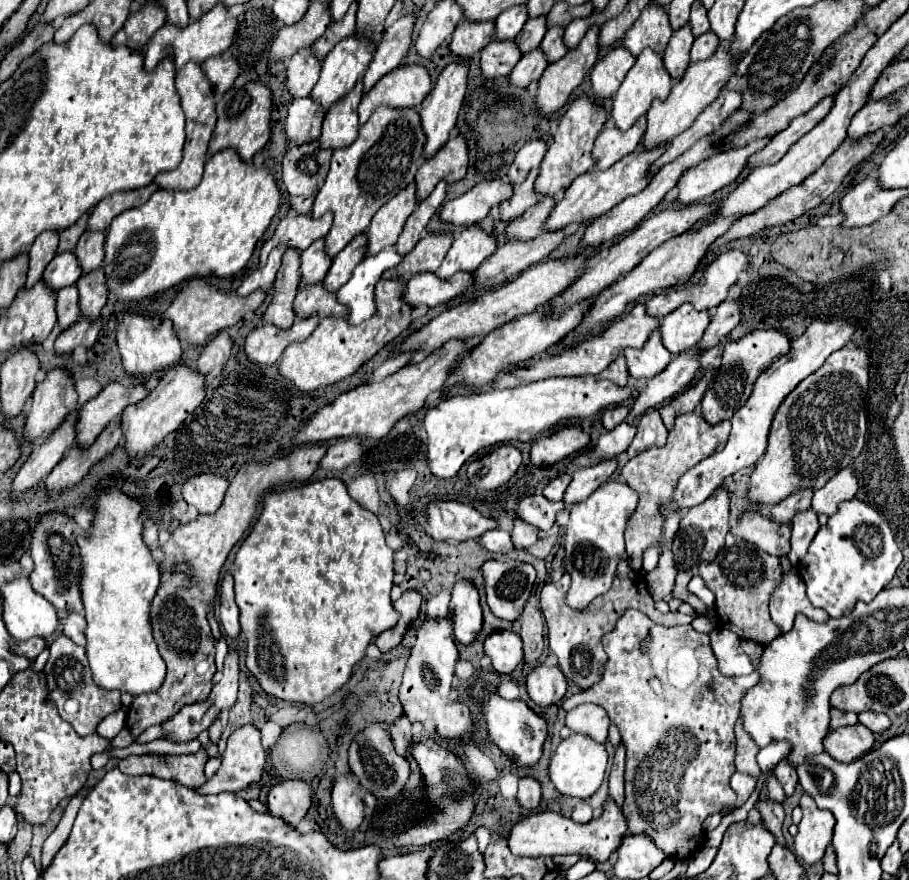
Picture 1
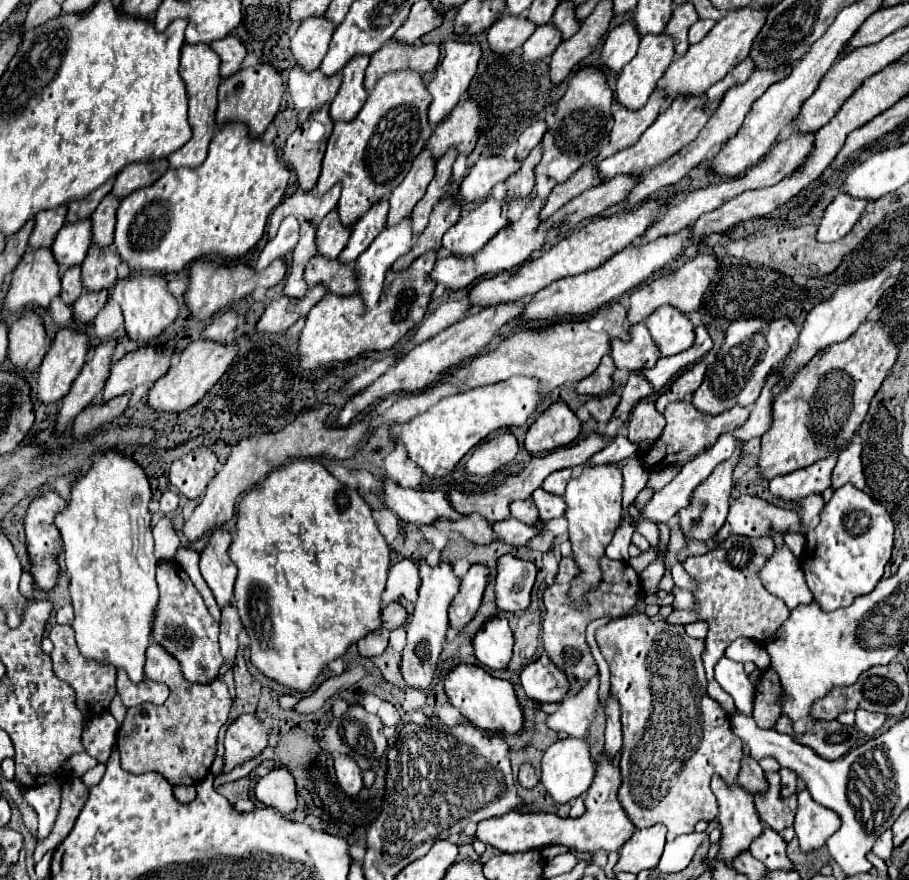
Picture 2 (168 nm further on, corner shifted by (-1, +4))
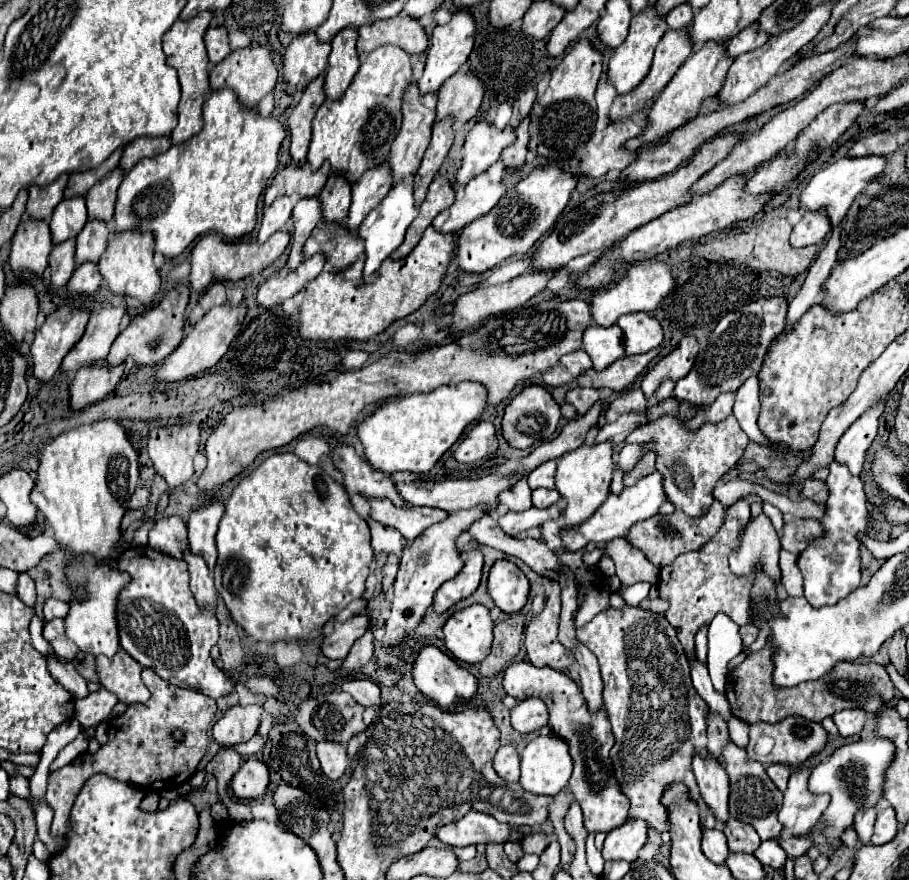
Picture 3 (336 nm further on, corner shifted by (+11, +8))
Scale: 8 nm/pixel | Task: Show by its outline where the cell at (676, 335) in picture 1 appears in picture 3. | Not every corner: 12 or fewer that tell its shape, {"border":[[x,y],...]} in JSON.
{"border":[[645,312],[617,320],[627,354],[663,342],[659,320]]}

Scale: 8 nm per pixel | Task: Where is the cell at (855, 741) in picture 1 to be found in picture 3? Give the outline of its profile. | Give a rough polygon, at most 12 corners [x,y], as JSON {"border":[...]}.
{"border":[[819,722],[751,724],[747,756],[801,766],[827,744]]}

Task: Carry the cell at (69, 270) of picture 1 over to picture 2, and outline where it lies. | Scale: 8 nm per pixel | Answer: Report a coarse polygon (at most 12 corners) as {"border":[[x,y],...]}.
{"border":[[91,220],[65,224],[53,242],[61,268],[81,264]]}

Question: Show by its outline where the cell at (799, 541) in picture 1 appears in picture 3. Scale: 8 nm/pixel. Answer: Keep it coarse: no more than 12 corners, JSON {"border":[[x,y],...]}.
{"border":[[809,478],[803,482],[805,498],[825,504],[825,482]]}

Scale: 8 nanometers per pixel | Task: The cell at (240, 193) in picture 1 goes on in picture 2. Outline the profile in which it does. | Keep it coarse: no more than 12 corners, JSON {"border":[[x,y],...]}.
{"border":[[241,122],[205,162],[125,196],[135,270],[245,256],[289,168]]}

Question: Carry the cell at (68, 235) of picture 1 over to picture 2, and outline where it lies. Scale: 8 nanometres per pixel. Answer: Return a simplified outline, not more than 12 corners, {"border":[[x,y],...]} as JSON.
{"border":[[113,180],[69,204],[67,222],[89,218],[111,192]]}

